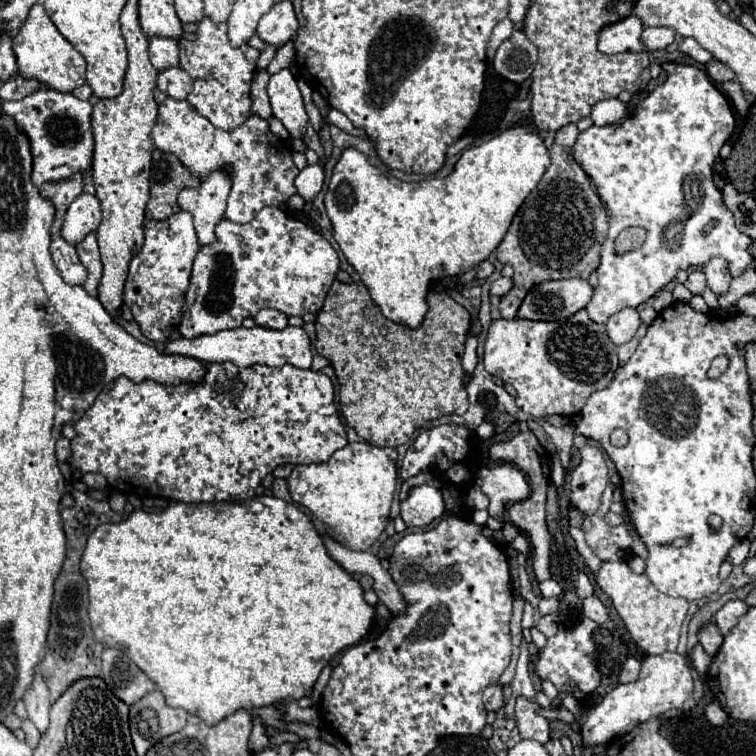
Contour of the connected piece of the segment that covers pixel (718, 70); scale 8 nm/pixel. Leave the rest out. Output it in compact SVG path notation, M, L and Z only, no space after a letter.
M710 61L710 63L708 63L708 75L710 75L710 79L716 81L716 83L732 81L732 79L736 77L734 71L732 71L730 67L726 67L724 63L720 63L720 61Z

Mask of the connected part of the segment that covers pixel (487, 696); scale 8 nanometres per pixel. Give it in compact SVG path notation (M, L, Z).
M490 685L484 691L484 705L488 711L498 711L504 707L504 697L502 697L502 687L500 685Z

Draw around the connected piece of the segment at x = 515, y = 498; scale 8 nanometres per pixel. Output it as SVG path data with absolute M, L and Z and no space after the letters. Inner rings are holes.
M500 463L492 469L482 467L476 475L476 483L488 495L488 513L502 519L506 505L524 501L530 493L526 475L512 463Z

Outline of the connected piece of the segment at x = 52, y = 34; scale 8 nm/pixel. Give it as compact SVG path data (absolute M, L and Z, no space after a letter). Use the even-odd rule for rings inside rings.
M40 3L32 5L26 21L22 23L22 27L12 43L14 43L12 49L18 59L18 73L22 77L36 77L38 81L42 81L62 93L70 93L76 87L82 87L86 83L84 57L62 37L62 33L50 21L50 17L46 15L46 11Z

